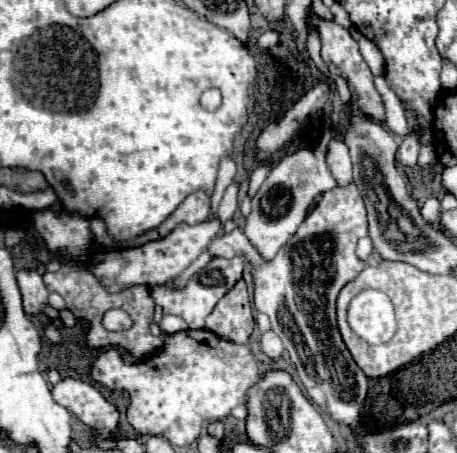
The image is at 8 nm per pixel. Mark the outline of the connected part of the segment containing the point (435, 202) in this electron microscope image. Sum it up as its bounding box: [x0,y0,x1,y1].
[421,197,441,225]

